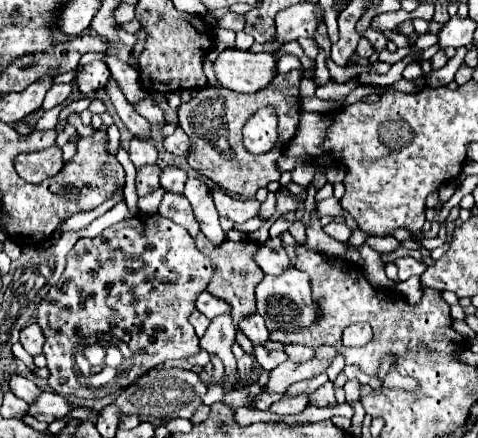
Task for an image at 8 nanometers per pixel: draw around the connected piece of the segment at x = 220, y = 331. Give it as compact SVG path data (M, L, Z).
M230 314L226 316L218 316L218 320L212 320L212 324L208 326L206 334L202 336L200 344L202 348L210 354L222 360L224 364L224 374L226 380L222 382L224 392L232 392L232 384L234 384L234 374L236 374L236 358L232 354L232 344L236 342L236 328L232 324Z

